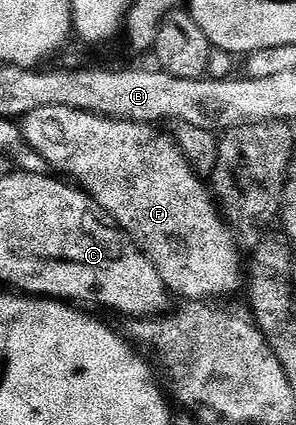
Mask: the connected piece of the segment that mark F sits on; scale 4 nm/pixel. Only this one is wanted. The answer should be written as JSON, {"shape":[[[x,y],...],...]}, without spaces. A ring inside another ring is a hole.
{"shape":[[[37,107],[37,111],[22,118],[21,128],[25,139],[37,147],[48,166],[94,199],[112,222],[134,241],[149,263],[157,267],[157,275],[161,275],[172,294],[180,293],[180,298],[189,301],[211,303],[244,288],[245,261],[239,258],[241,245],[237,234],[227,224],[204,178],[191,168],[166,132],[158,133],[155,125],[114,121],[112,117],[73,107]]]}

